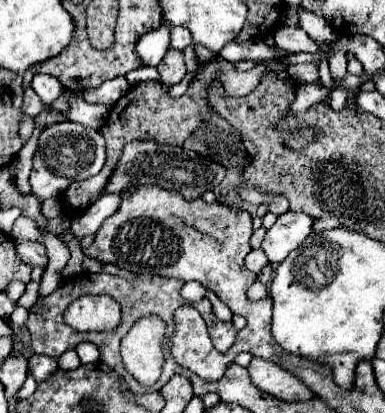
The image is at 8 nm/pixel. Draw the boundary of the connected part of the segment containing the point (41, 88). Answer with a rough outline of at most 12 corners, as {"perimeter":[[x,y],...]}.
{"perimeter":[[37,74],[31,86],[43,100],[53,104],[63,92],[55,76]]}

